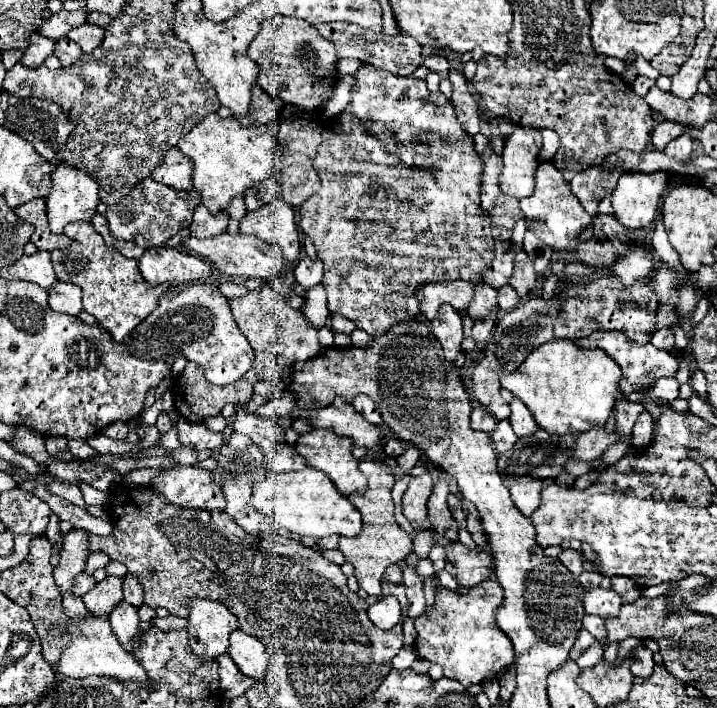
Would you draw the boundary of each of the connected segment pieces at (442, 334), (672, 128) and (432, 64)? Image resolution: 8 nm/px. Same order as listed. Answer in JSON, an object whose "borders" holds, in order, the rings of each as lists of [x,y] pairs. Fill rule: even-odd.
{"borders":[[[[442,306],[442,310],[438,310],[438,316],[432,320],[432,332],[442,344],[446,360],[454,362],[454,358],[460,354],[460,342],[464,338],[460,312],[452,306]]],[[[664,120],[664,122],[660,122],[660,124],[654,128],[654,132],[652,132],[652,144],[654,144],[656,150],[664,150],[664,146],[666,146],[670,140],[682,136],[682,132],[684,132],[684,124]]],[[[432,54],[428,58],[422,58],[422,64],[428,66],[432,72],[438,72],[440,78],[448,78],[448,74],[450,74],[450,62],[446,58],[442,58],[442,56]]]]}

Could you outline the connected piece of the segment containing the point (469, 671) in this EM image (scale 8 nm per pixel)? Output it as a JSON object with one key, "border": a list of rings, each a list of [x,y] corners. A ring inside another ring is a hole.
{"border":[[[492,578],[472,586],[466,594],[436,588],[434,606],[416,618],[418,638],[414,648],[418,656],[432,664],[440,664],[446,678],[456,678],[466,688],[496,678],[514,662],[514,648],[494,622],[500,604],[502,588]]]}

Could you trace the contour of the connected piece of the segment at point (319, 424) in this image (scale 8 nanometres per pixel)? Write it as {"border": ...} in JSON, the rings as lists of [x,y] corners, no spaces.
{"border":[[[336,398],[330,406],[318,408],[318,414],[310,420],[314,428],[332,428],[338,436],[348,436],[354,440],[356,448],[374,448],[380,446],[384,432],[380,426],[370,424],[360,412],[354,410],[342,398]]]}

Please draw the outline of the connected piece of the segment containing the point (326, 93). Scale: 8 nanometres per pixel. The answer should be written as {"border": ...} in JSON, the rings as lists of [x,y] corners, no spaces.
{"border":[[[270,18],[260,24],[258,36],[248,46],[248,56],[260,66],[256,84],[268,94],[278,94],[284,104],[296,106],[310,116],[326,108],[332,98],[332,88],[338,78],[334,44],[318,34],[314,26],[298,18]]]}

